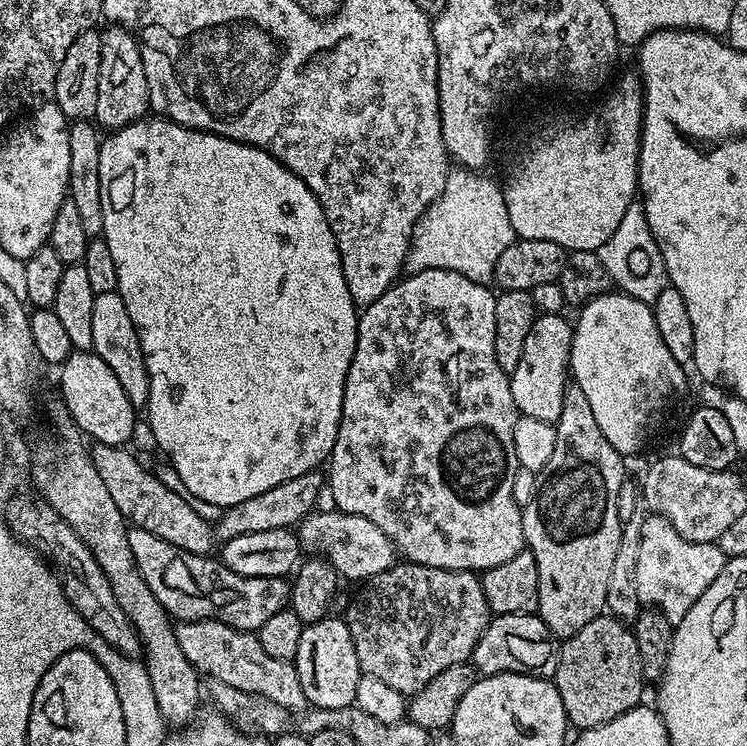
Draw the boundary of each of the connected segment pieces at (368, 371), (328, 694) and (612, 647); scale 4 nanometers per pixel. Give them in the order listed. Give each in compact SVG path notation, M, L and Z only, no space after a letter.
M421 268L413 271L413 276L405 275L396 281L392 287L386 290L386 294L382 294L382 298L378 298L373 304L367 305L359 313L356 322L356 345L354 346L354 354L352 361L348 367L346 374L346 382L344 383L344 401L342 402L342 414L340 415L340 425L338 426L338 434L336 441L332 447L332 454L326 464L326 487L334 494L334 502L339 511L346 514L354 514L358 518L366 518L370 522L374 522L374 526L378 526L378 530L382 530L382 534L386 534L386 538L390 538L390 542L396 548L397 553L409 564L421 564L422 566L430 566L431 568L441 568L442 570L454 570L455 572L474 572L483 574L487 568L494 566L502 566L502 562L510 562L510 558L514 558L514 554L525 551L524 531L522 530L522 508L516 503L512 497L512 492L518 483L518 465L516 455L514 454L514 422L518 415L516 411L516 402L512 393L512 382L509 373L502 370L502 366L496 357L496 302L497 293L492 293L487 288L487 283L471 280L462 274L458 274L454 270L442 270L441 268Z
M325 618L305 626L302 642L298 642L294 661L296 673L305 701L312 708L350 708L356 703L356 691L362 675L358 654L354 654L354 642L347 623L343 619L332 619Z
M609 614L598 615L594 622L586 622L578 634L567 637L559 645L554 683L558 694L562 694L562 706L573 729L583 730L614 722L618 714L626 714L626 710L641 703L640 695L646 687L635 631Z

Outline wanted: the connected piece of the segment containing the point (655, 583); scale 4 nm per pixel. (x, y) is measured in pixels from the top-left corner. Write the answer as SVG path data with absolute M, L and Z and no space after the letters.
M659 514L645 515L637 560L637 590L641 605L660 612L673 626L706 594L710 582L722 574L726 557L719 543L690 542Z

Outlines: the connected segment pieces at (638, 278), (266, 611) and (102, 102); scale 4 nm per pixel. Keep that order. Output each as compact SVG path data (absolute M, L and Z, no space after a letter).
M634 202L622 214L622 222L618 222L618 230L610 234L610 238L598 249L602 266L612 275L612 283L621 293L633 296L644 304L655 304L658 294L669 287L668 272L664 268L664 259L656 244L654 234L646 222L643 203Z
M129 527L128 542L136 569L142 578L146 578L146 586L154 590L154 598L158 598L169 617L177 621L217 620L237 632L255 633L262 622L267 622L272 615L278 614L278 610L288 607L290 584L283 576L246 578L242 574L234 574L211 555L190 554L141 528Z
M108 26L100 32L100 41L102 66L98 66L98 106L94 120L101 129L115 130L145 119L150 108L146 70L140 53L140 41L129 29Z

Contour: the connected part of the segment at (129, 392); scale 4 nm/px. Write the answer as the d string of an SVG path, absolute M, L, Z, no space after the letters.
M119 291L110 294L98 294L94 298L92 311L92 334L94 346L92 351L106 366L110 366L114 378L118 378L126 398L137 408L143 409L150 398L150 378L134 322L130 322L130 313L126 311L126 302L122 302Z

